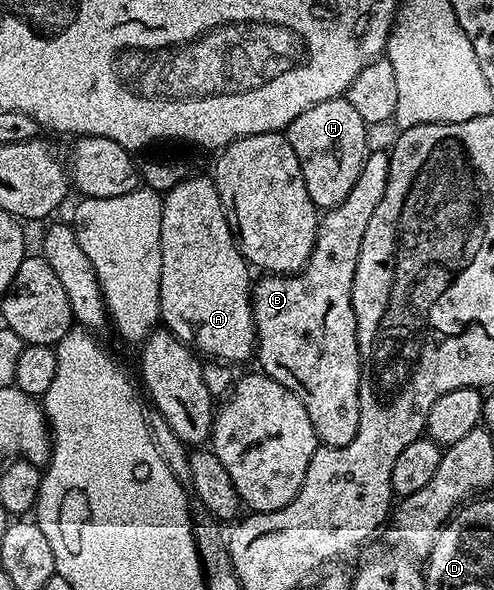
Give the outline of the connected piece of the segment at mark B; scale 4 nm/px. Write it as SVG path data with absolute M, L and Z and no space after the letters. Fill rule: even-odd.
M369 151L362 174L358 174L358 182L354 182L354 190L350 190L348 197L336 208L329 208L319 217L316 225L316 248L308 260L308 267L301 272L290 276L273 276L271 274L261 275L252 286L252 317L256 327L256 350L255 359L260 359L259 367L264 375L274 378L286 390L290 390L306 406L306 414L310 414L310 422L316 431L317 441L321 445L330 448L341 448L350 442L354 442L354 434L358 434L358 414L360 413L360 382L362 379L362 365L358 354L358 334L356 333L356 319L354 318L354 306L352 305L352 287L354 286L354 270L358 266L358 254L362 250L362 234L366 234L366 226L370 226L370 218L374 210L378 210L378 202L382 202L382 194L386 194L386 182L390 174L389 153Z

